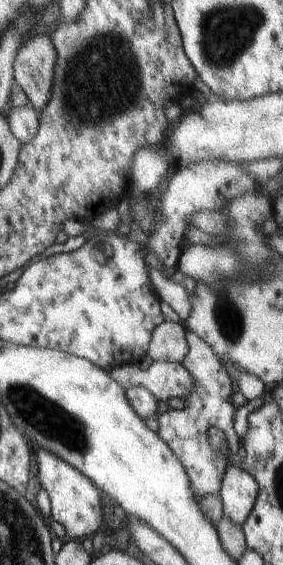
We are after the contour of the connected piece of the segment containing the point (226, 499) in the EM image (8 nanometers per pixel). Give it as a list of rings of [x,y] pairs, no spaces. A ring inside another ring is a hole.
[[[228,465],[219,492],[225,514],[242,526],[254,506],[258,489],[258,483],[252,475],[239,466]]]

